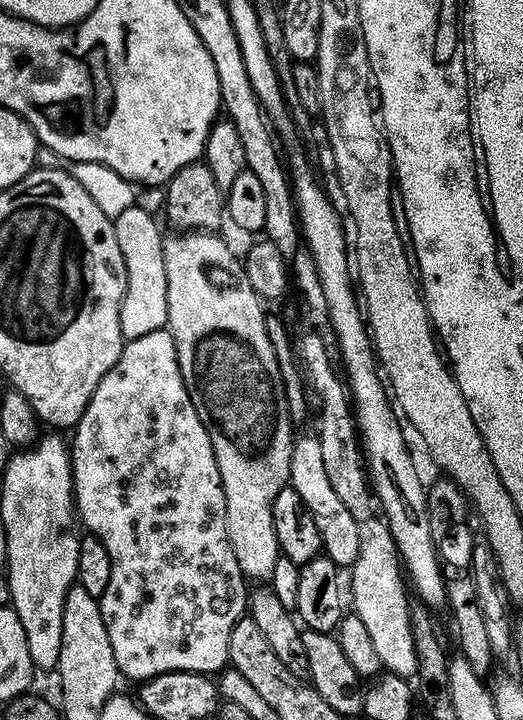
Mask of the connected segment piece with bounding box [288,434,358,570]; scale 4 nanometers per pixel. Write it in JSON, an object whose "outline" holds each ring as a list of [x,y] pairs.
{"outline":[[[319,435],[295,437],[290,458],[290,486],[298,490],[302,502],[306,502],[306,510],[314,514],[314,522],[318,526],[323,555],[330,557],[337,569],[351,569],[352,563],[358,558],[358,526],[356,520],[350,518],[350,510],[334,494],[334,486],[326,479],[326,470],[322,463],[322,446]]]}

